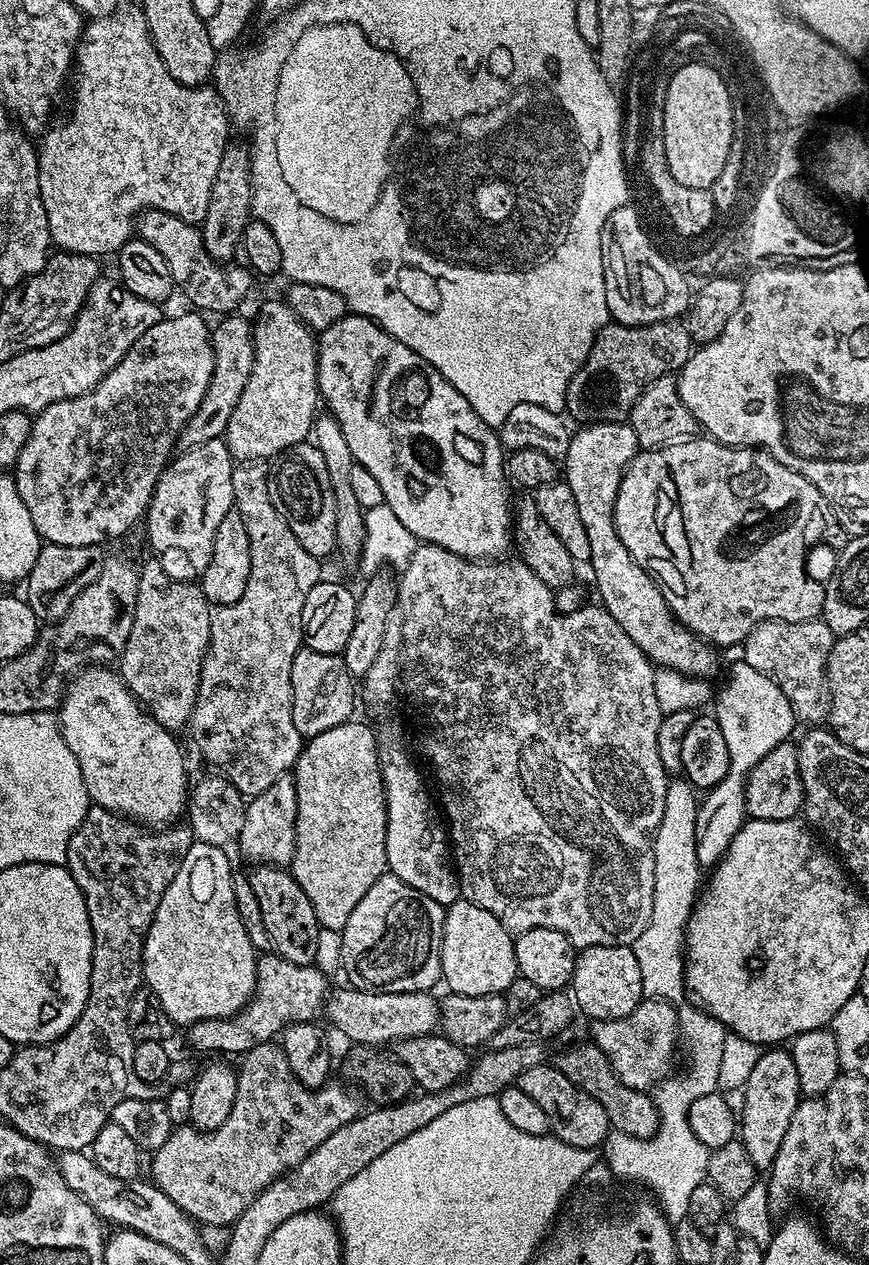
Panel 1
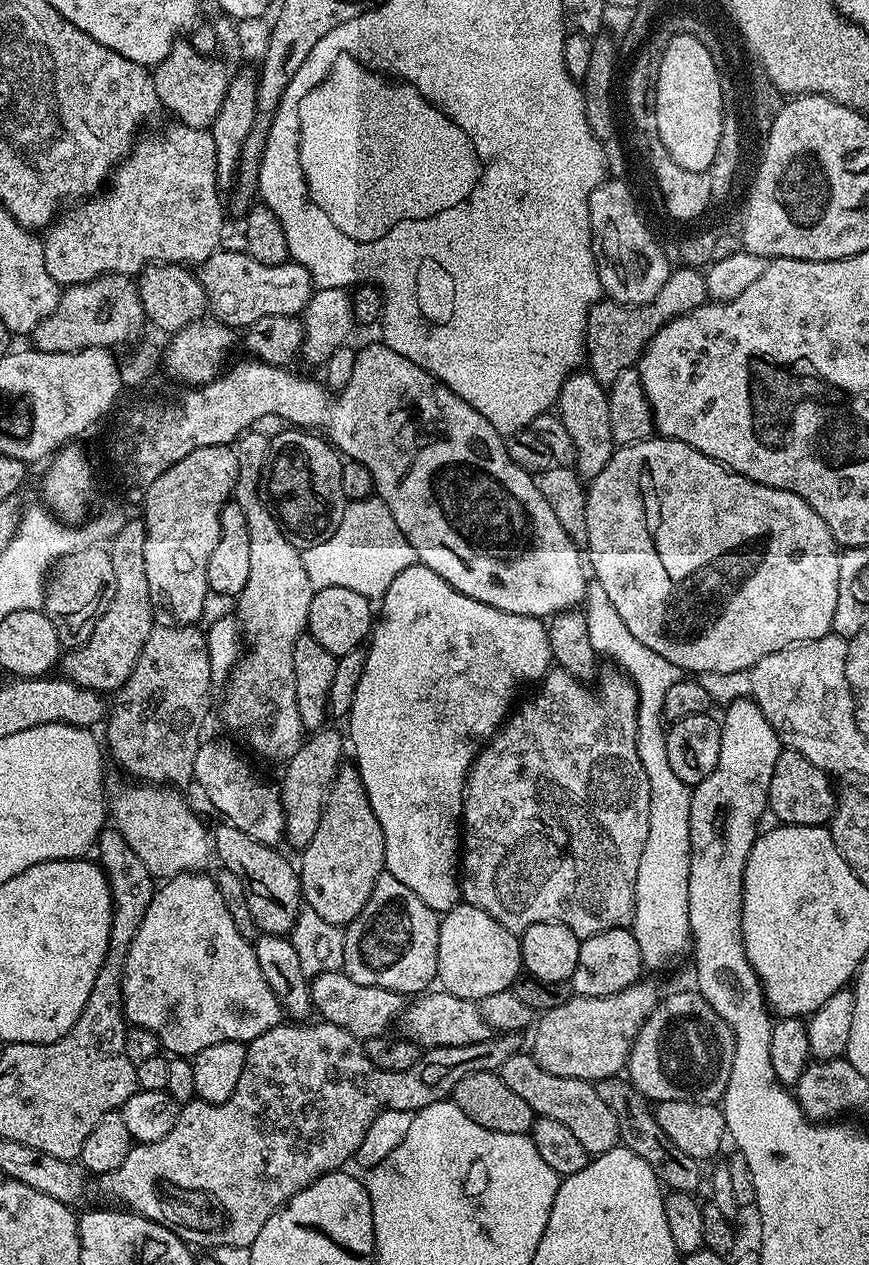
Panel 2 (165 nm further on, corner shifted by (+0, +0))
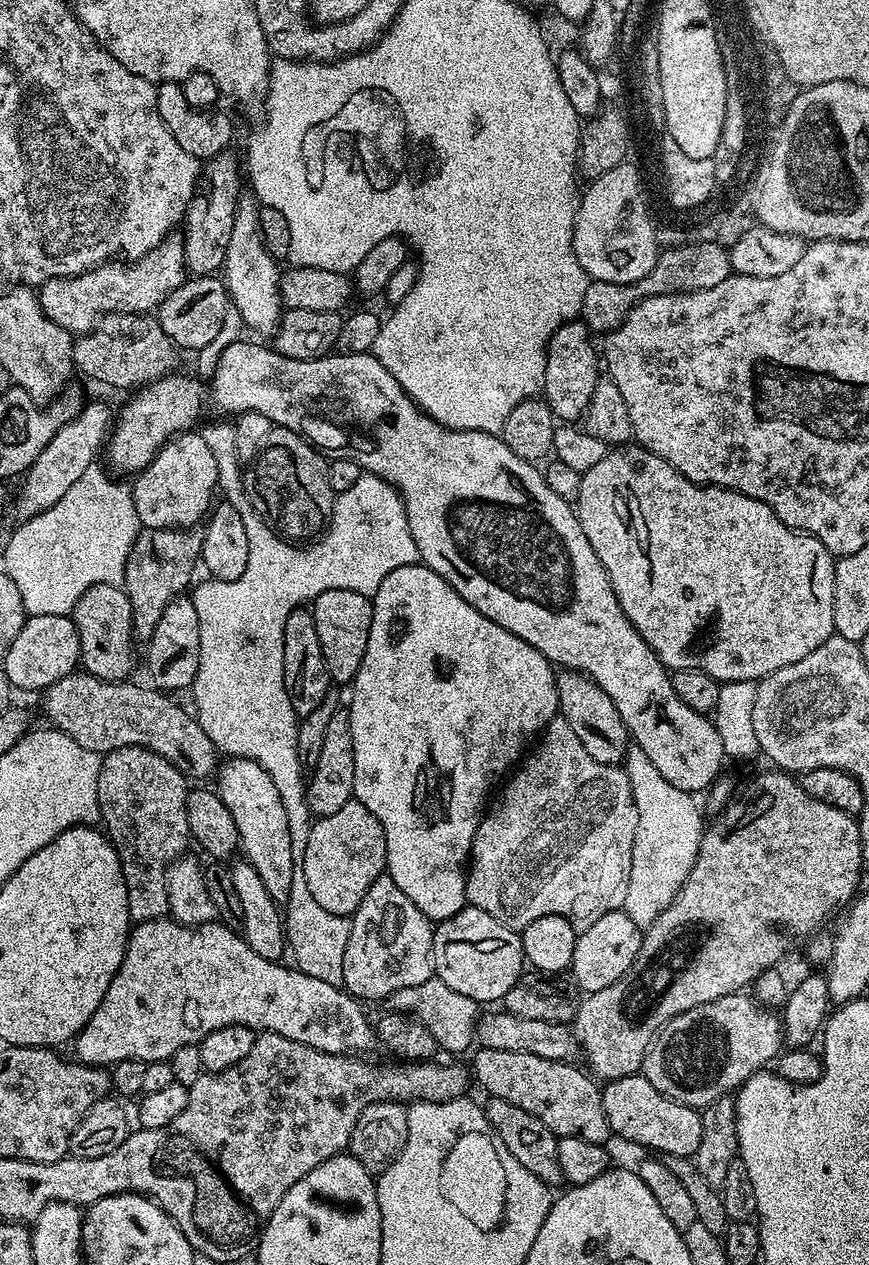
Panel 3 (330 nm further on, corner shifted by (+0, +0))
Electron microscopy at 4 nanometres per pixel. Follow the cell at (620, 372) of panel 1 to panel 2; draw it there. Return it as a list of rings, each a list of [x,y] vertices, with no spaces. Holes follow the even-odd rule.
[[[680,272],[679,275],[666,278],[662,290],[654,294],[647,304],[619,304],[616,298],[601,298],[588,315],[588,334],[586,337],[586,368],[595,380],[608,386],[622,370],[633,367],[644,353],[644,348],[658,334],[662,326],[671,322],[673,316],[690,314],[709,299],[706,290],[706,278],[692,272]]]

